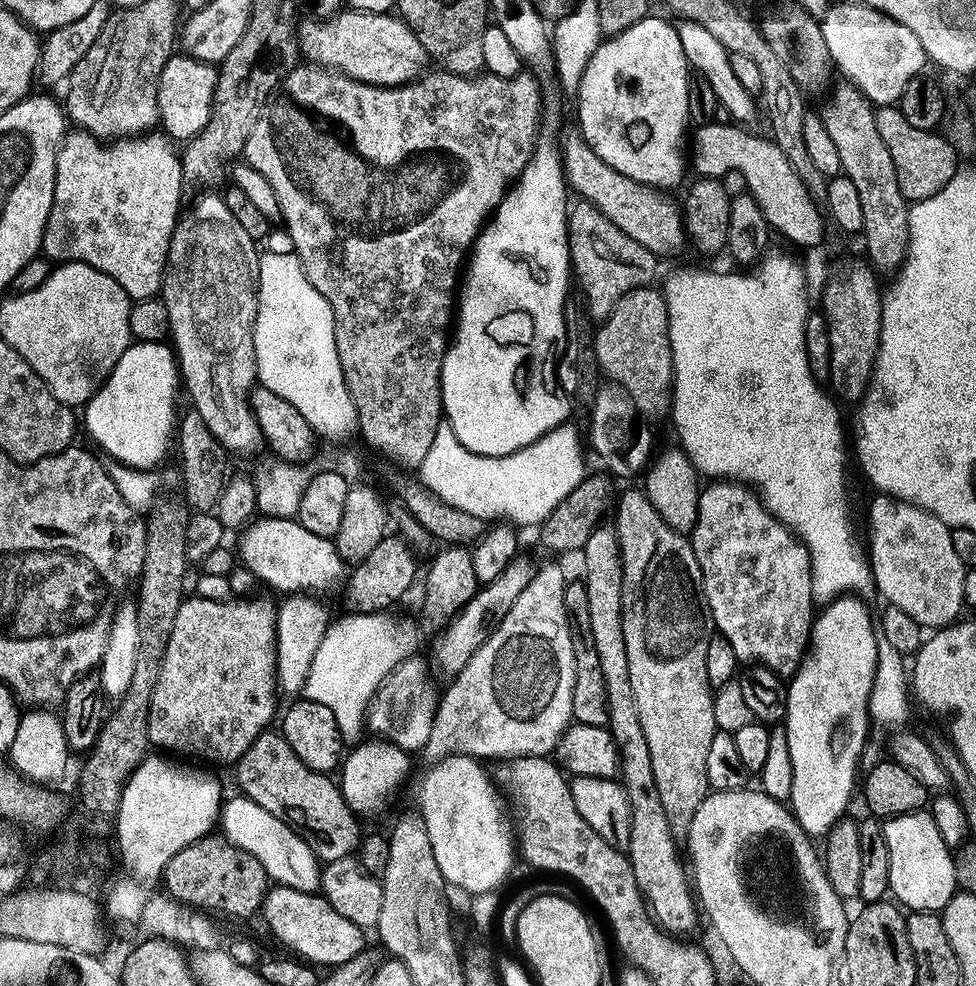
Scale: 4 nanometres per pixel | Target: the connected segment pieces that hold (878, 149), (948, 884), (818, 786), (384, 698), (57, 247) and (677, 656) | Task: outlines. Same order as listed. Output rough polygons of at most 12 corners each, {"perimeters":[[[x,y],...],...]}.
{"perimeters":[[[841,83],[822,111],[862,202],[867,259],[897,271],[910,201],[871,100]],[[931,811],[883,821],[889,889],[905,909],[944,911],[953,853]],[[829,600],[787,681],[790,811],[845,815],[868,740],[878,628]],[[410,654],[378,686],[366,728],[426,746],[438,696]],[[163,135],[56,152],[49,261],[161,291],[181,211]],[[618,496],[622,638],[672,835],[710,794],[692,541]]]}

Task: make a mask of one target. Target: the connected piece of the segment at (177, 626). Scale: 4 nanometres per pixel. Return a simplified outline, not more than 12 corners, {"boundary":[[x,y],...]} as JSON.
{"boundary":[[182,600],[149,742],[232,766],[277,719],[277,605]]}

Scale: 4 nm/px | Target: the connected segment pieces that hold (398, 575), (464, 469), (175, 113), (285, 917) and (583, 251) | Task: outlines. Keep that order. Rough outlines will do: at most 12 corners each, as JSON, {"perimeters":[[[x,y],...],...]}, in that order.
{"perimeters":[[[385,534],[347,573],[349,613],[384,614],[412,588],[416,556]],[[565,422],[488,457],[442,426],[418,476],[485,522],[540,526],[584,480]],[[191,54],[161,66],[154,93],[173,141],[206,127],[218,72]],[[273,885],[260,914],[320,968],[366,947],[365,931],[317,893]],[[595,205],[567,213],[571,275],[596,322],[658,257]]]}

